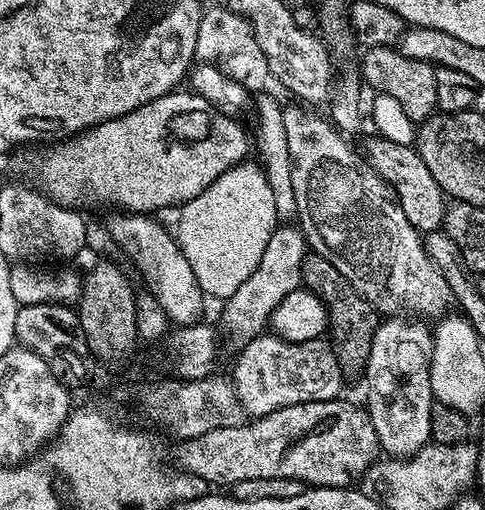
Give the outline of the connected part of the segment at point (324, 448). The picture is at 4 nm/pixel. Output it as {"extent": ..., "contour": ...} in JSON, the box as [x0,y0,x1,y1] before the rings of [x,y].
{"extent":[270,399,379,489],"contour":[[[344,399],[316,401],[316,421],[310,425],[310,435],[302,441],[300,435],[292,435],[292,443],[286,445],[286,455],[276,463],[270,479],[285,477],[303,481],[308,487],[343,489],[368,470],[377,460],[379,449],[374,427],[359,404],[347,405]]]}

